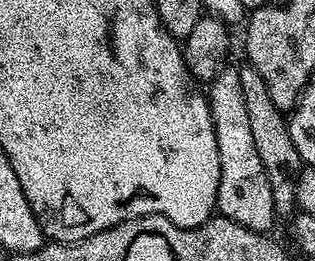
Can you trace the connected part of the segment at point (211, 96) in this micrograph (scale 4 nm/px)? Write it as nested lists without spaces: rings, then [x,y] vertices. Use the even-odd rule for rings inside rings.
[[[219,71],[213,81],[209,82],[208,100],[212,123],[216,131],[216,147],[220,151],[220,187],[218,188],[217,212],[230,221],[240,223],[252,231],[269,234],[270,228],[274,225],[276,202],[270,180],[264,171],[264,163],[260,163],[260,155],[256,151],[256,142],[252,139],[252,126],[248,123],[248,111],[244,107],[244,95],[237,72],[231,71],[225,77],[225,72]]]

